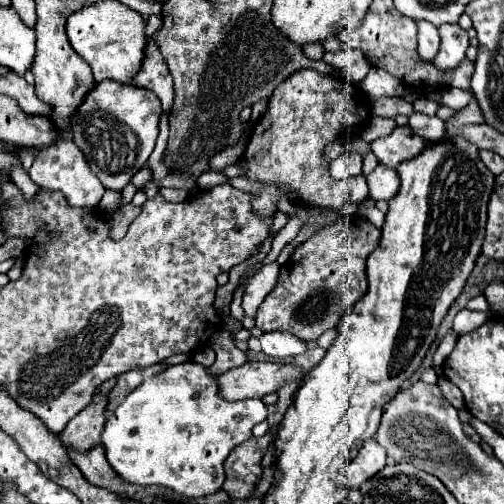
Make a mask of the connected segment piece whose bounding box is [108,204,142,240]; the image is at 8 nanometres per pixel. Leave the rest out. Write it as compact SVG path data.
M124 204L118 212L114 212L114 214L110 214L108 218L112 220L112 232L110 232L110 236L114 238L114 240L120 240L126 232L128 232L128 226L130 226L130 222L138 216L142 212L142 208L140 206L134 206L134 204Z

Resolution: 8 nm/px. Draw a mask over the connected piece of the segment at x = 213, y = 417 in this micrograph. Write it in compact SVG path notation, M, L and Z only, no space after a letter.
M184 362L144 380L134 392L128 394L128 398L114 410L114 414L106 422L106 428L102 432L102 448L114 472L126 482L140 486L164 486L182 496L200 498L222 488L224 460L238 444L252 438L252 428L258 422L264 422L266 416L268 408L262 400L226 402L218 396L216 378L210 376L204 366L196 362Z

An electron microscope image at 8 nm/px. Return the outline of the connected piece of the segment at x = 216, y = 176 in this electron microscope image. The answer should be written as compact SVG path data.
M208 171L203 173L197 180L199 187L204 189L210 189L214 186L228 183L228 177L224 176L222 173L216 173L213 171Z

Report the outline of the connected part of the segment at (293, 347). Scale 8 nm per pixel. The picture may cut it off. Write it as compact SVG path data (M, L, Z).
M267 332L260 337L262 351L272 358L294 358L306 350L306 342L290 332Z

